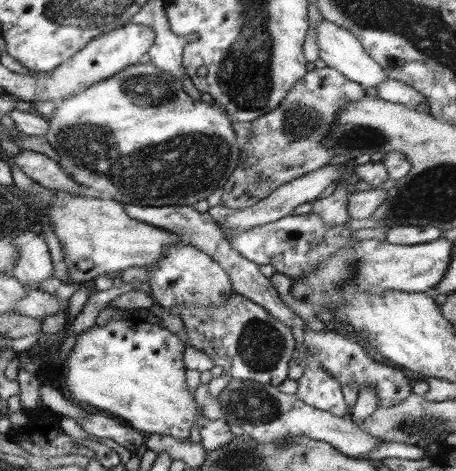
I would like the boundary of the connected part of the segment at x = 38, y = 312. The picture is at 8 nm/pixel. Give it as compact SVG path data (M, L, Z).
M32 290L27 296L17 302L16 308L19 314L41 319L42 321L45 320L46 317L49 317L49 315L66 311L66 327L74 320L74 318L68 314L69 302L63 301L63 299L57 299L57 297L54 297L51 293L47 293L47 291Z

